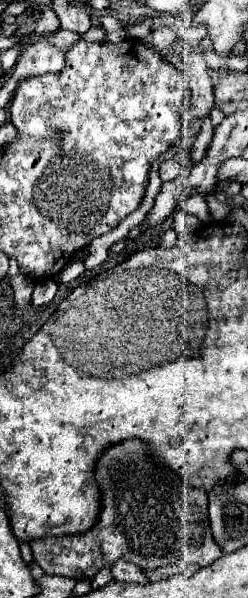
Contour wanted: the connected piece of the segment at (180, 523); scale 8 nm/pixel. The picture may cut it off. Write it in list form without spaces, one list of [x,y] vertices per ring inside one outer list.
[[[136,438],[112,444],[98,458],[96,468],[94,468],[94,480],[100,490],[102,510],[90,530],[82,534],[74,534],[74,536],[46,536],[46,540],[34,538],[30,542],[34,562],[42,566],[46,574],[58,574],[58,576],[66,576],[72,580],[84,580],[84,578],[92,578],[100,568],[112,566],[120,558],[140,568],[154,570],[154,568],[160,568],[160,566],[166,566],[178,560],[186,552],[200,550],[200,566],[212,564],[216,558],[224,554],[212,540],[212,532],[208,524],[208,496],[196,488],[188,488],[188,484],[176,472],[170,472],[166,466],[162,466],[154,458],[150,444],[136,440]]]

